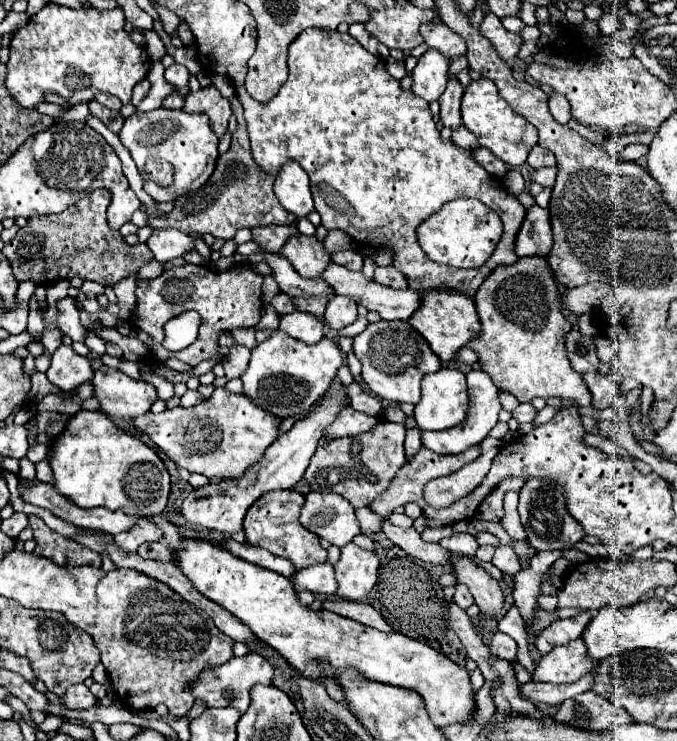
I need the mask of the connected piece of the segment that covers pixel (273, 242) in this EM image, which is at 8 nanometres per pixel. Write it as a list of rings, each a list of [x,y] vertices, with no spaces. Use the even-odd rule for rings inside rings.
[[[267,225],[253,229],[253,241],[259,243],[265,251],[279,253],[283,243],[295,233],[299,233],[295,225]]]

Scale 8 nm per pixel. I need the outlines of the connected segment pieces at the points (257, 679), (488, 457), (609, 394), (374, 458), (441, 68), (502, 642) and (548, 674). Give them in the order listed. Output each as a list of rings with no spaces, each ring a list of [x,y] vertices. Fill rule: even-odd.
[[[249,651],[249,655],[233,657],[223,665],[207,667],[207,671],[201,671],[199,679],[189,683],[189,693],[195,699],[201,699],[205,703],[205,707],[233,707],[239,713],[243,713],[249,707],[251,685],[255,685],[255,683],[271,685],[271,677],[273,677],[273,667],[269,665],[269,661],[263,659],[259,653]]]
[[[487,437],[481,441],[481,457],[469,465],[465,465],[459,471],[447,476],[433,479],[425,485],[425,501],[431,507],[449,507],[469,491],[473,491],[483,475],[489,471],[493,457],[501,449],[501,441]]]
[[[585,373],[583,381],[591,391],[593,409],[605,409],[613,403],[613,397],[619,393],[619,377],[617,375],[601,375],[601,373]]]
[[[385,421],[377,423],[377,427],[373,427],[373,431],[367,431],[365,435],[321,443],[313,453],[311,465],[307,467],[303,479],[311,485],[313,491],[343,495],[355,509],[369,507],[369,503],[373,503],[373,499],[377,499],[377,495],[381,495],[381,491],[389,487],[391,479],[405,463],[403,441],[405,425]]]
[[[429,49],[421,55],[417,67],[411,73],[413,87],[411,91],[423,97],[427,103],[437,101],[447,87],[447,65],[449,61],[435,49]]]
[[[497,631],[493,635],[493,639],[489,643],[489,649],[491,649],[493,655],[497,655],[501,659],[507,659],[507,661],[515,659],[515,655],[517,655],[517,643],[513,639],[509,639],[509,635],[505,635],[501,631]]]
[[[581,639],[573,643],[553,647],[547,655],[539,659],[535,671],[531,673],[531,681],[535,683],[573,683],[581,679],[585,673],[593,669],[591,659],[585,653],[585,645]]]

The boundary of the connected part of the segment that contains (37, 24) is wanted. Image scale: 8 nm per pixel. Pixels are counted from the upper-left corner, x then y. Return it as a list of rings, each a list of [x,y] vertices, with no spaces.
[[[47,3],[23,29],[13,33],[5,77],[9,95],[25,109],[35,109],[39,103],[45,103],[47,93],[57,93],[71,107],[89,103],[99,93],[111,93],[125,105],[131,103],[131,91],[147,77],[151,59],[141,45],[129,39],[123,25],[125,15],[121,7],[113,11],[75,11]]]

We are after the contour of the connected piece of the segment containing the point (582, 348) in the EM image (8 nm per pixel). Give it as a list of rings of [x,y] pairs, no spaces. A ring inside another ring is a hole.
[[[571,329],[567,335],[567,351],[577,373],[583,375],[585,371],[599,371],[599,357],[593,337],[585,337],[579,333],[579,329]]]

